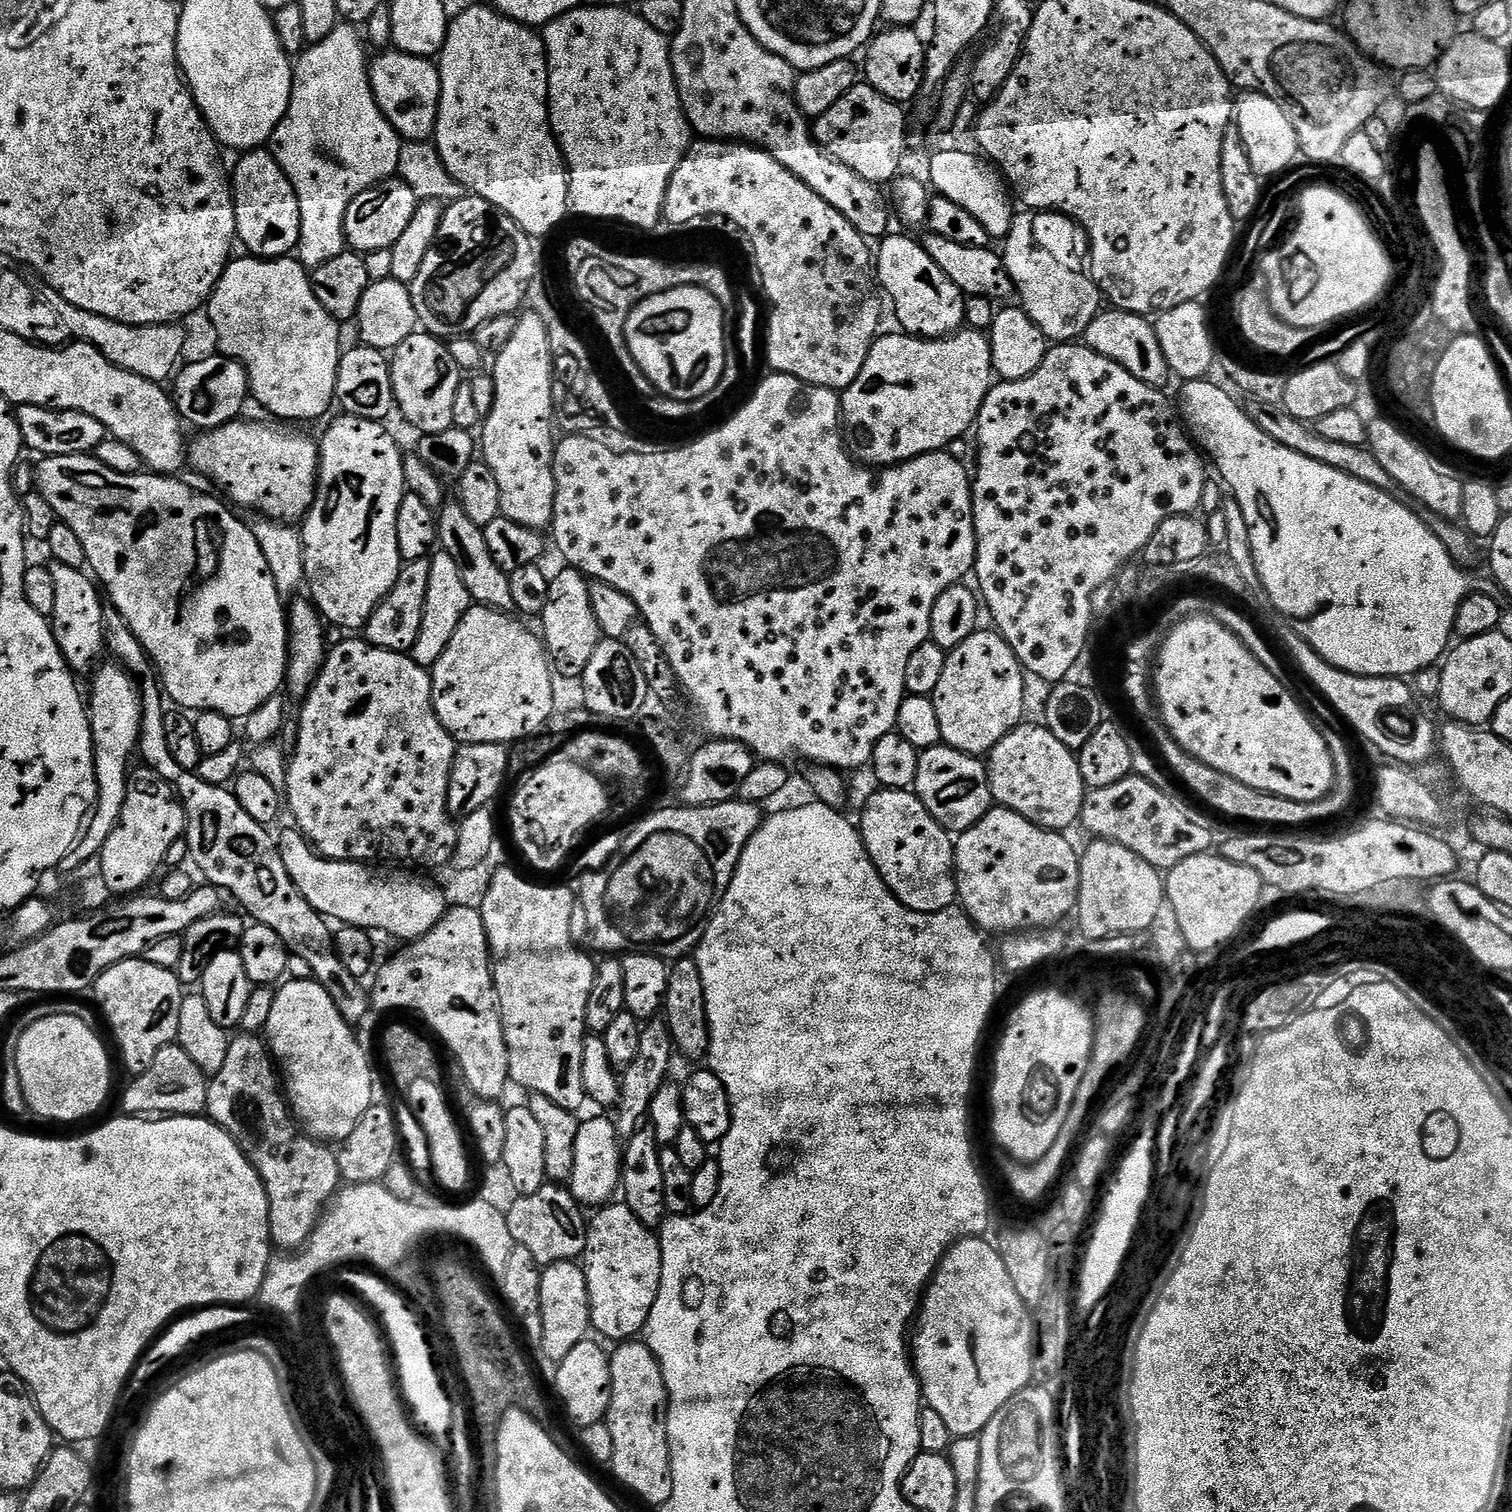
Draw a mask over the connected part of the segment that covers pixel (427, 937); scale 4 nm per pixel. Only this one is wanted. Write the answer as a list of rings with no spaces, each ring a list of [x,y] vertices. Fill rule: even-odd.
[[[467,906],[449,907],[443,918],[438,922],[438,926],[434,926],[434,930],[430,930],[422,938],[413,940],[403,945],[404,949],[397,951],[395,954],[388,956],[386,960],[379,965],[378,971],[375,973],[376,985],[370,988],[370,1004],[373,1009],[381,1008],[382,1011],[388,1012],[391,1008],[409,1008],[412,1012],[417,1012],[434,1031],[440,1035],[440,1040],[460,1059],[460,1068],[464,1071],[464,1080],[468,1083],[470,1091],[480,1100],[499,1101],[500,1095],[504,1092],[504,1087],[509,1087],[510,1077],[508,1075],[508,1047],[504,1041],[504,1031],[502,1030],[502,1022],[500,1021],[500,1005],[496,1003],[496,987],[492,981],[492,958],[488,955],[488,939],[486,938],[486,926],[482,922],[482,914],[479,908],[470,909]]]

